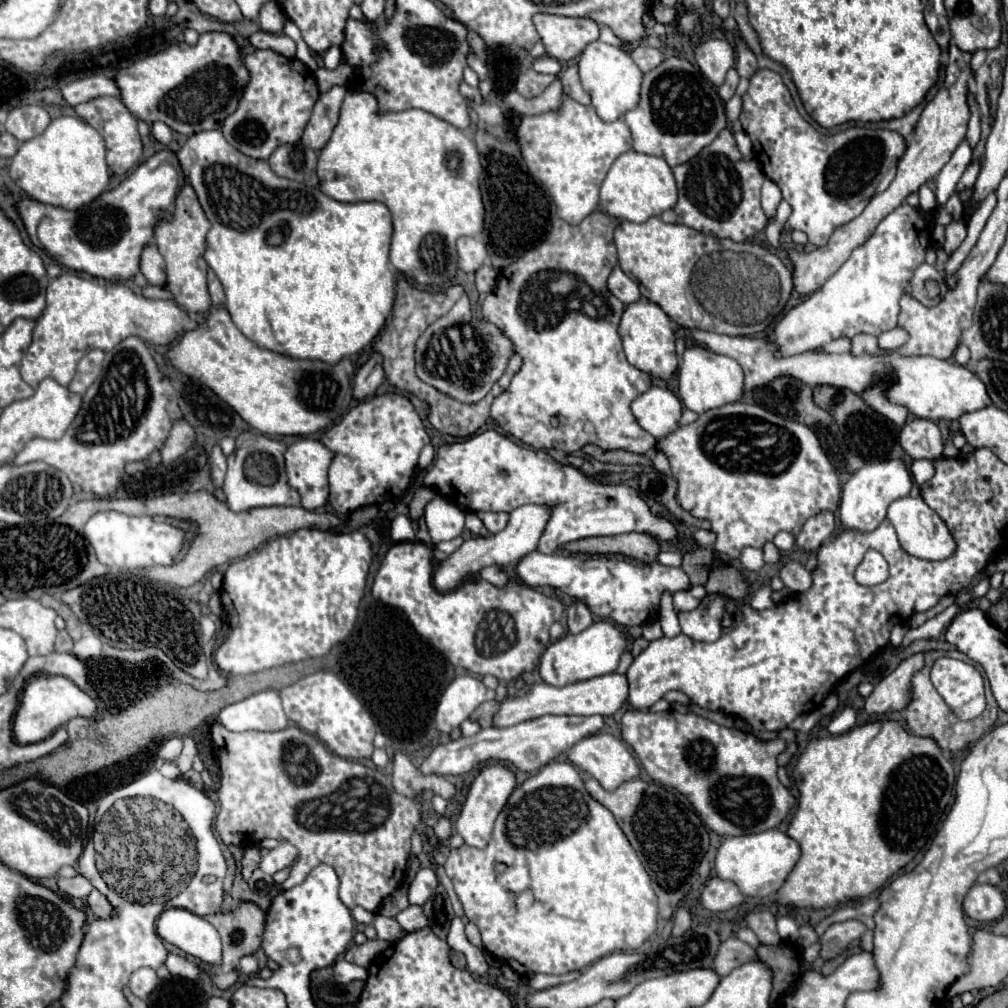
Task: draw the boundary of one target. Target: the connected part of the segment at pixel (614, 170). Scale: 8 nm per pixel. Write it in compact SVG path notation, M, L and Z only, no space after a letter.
M636 150L624 152L614 160L600 188L600 208L610 216L628 222L646 222L652 216L660 216L664 210L674 208L676 200L678 194L672 168L664 158L640 154Z

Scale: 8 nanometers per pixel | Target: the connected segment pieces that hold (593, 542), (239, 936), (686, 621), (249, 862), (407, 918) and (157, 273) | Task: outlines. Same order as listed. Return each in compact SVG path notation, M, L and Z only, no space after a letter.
M620 534L620 536L598 536L598 538L584 538L576 542L568 542L564 550L576 554L622 554L644 564L656 562L660 552L660 542L650 534Z
M242 904L236 906L230 912L216 912L212 916L206 918L218 932L222 938L222 946L224 946L224 956L222 956L222 966L216 968L206 968L208 972L212 972L212 982L220 988L220 990L228 990L238 982L238 970L240 970L240 958L242 956L250 956L256 954L256 950L262 946L262 934L264 934L264 920L266 920L266 912L260 910L258 906L252 904Z
M716 598L712 606L708 606L706 610L696 608L692 612L680 612L678 620L682 634L698 642L714 642L722 634L720 628L722 614L724 614L724 598Z
M252 846L252 848L246 850L246 854L242 858L242 876L244 878L252 876L254 868L258 868L258 864L260 864L260 852L258 852L256 846Z
M408 906L396 914L396 922L406 932L416 932L416 930L422 930L426 926L426 916L424 916L420 906Z
M150 244L144 248L140 272L146 276L146 280L152 286L164 286L166 284L166 266L164 266L164 258L158 252L156 244Z

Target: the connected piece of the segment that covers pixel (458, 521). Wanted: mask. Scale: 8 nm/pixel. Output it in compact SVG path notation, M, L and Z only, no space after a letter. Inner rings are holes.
M436 494L426 504L426 510L424 510L424 520L432 540L450 540L450 538L462 536L464 516L466 516L464 510L460 510L456 504L448 502L440 494Z

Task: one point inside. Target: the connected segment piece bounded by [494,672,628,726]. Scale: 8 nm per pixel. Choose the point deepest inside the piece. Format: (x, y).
(604, 695)

